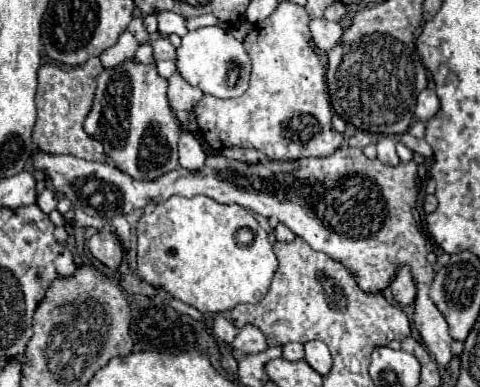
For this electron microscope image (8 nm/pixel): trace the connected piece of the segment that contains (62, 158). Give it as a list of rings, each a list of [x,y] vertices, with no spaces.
[[[352,146],[338,148],[332,156],[324,158],[300,158],[292,162],[264,160],[258,164],[228,160],[216,152],[206,156],[206,162],[198,172],[178,166],[176,170],[170,170],[170,174],[162,174],[162,178],[154,178],[154,182],[134,180],[106,162],[88,162],[68,154],[48,154],[42,150],[32,154],[32,166],[52,180],[54,190],[60,196],[66,196],[72,202],[72,208],[82,208],[86,214],[104,220],[116,214],[126,216],[146,204],[160,204],[174,194],[186,198],[204,194],[220,204],[240,204],[266,218],[280,220],[314,250],[342,262],[356,276],[356,282],[364,292],[382,292],[396,276],[396,268],[408,264],[418,288],[413,322],[426,348],[442,368],[448,368],[452,360],[448,324],[428,296],[434,270],[426,260],[426,238],[412,216],[418,200],[418,186],[414,194],[414,174],[418,176],[414,160],[400,166],[386,166],[366,158],[360,148]]]

